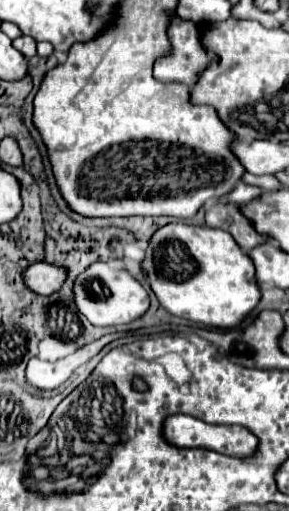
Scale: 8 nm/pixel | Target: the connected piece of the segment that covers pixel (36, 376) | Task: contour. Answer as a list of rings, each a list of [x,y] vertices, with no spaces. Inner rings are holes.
[[[104,336],[96,342],[90,342],[84,348],[80,348],[74,356],[68,356],[66,360],[58,360],[58,362],[46,362],[40,358],[32,358],[28,362],[28,368],[26,368],[26,378],[32,386],[42,388],[42,390],[58,388],[60,384],[64,384],[70,378],[70,374],[76,366],[88,362],[92,356],[96,356],[112,340],[114,340],[114,336]]]

